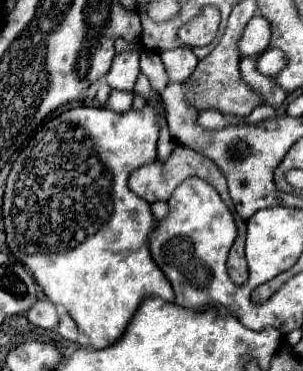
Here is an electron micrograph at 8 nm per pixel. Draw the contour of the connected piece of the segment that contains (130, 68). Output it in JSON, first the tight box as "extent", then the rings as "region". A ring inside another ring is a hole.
{"extent":[105,51,141,91],"region":[[[126,51],[115,55],[105,81],[119,91],[133,91],[137,75],[141,73],[140,54],[136,51]]]}

